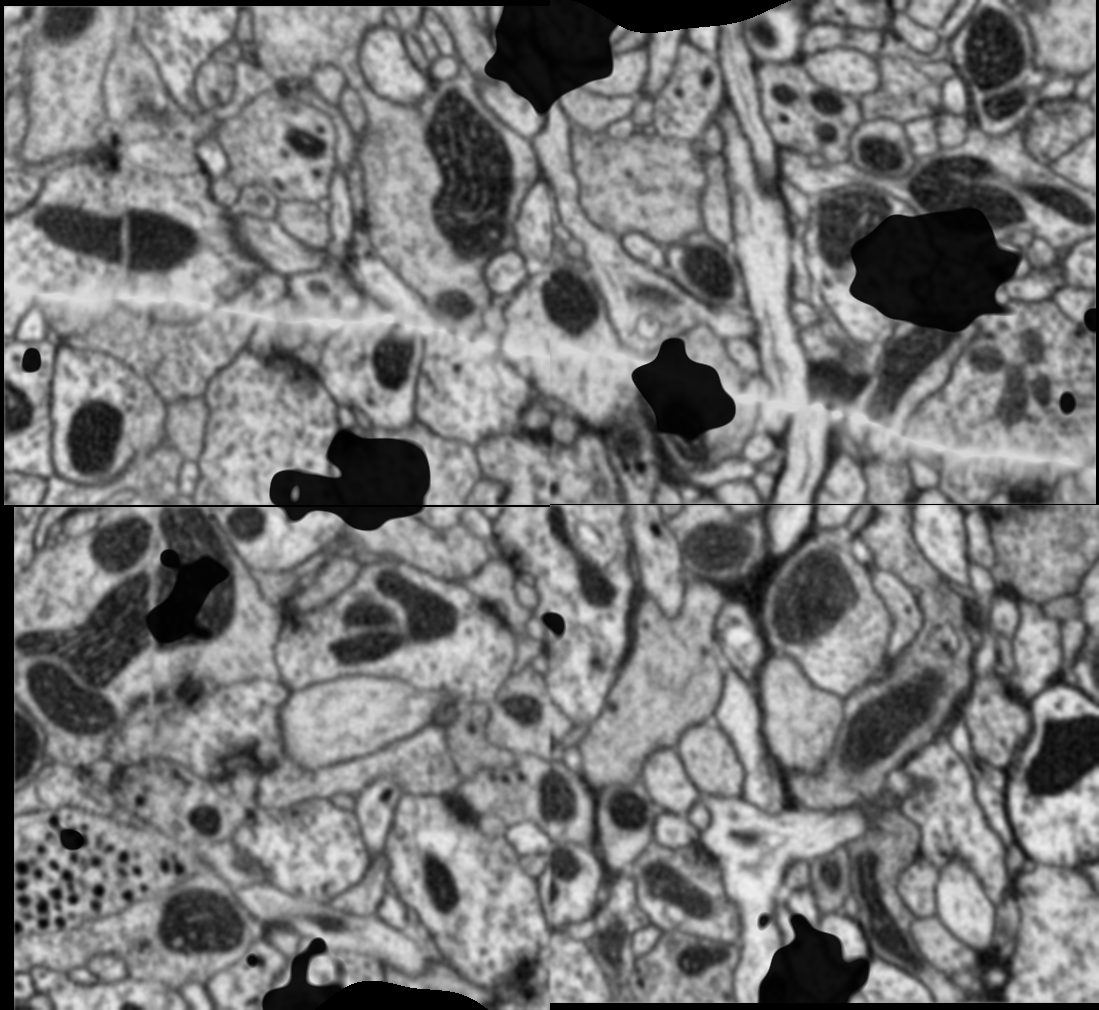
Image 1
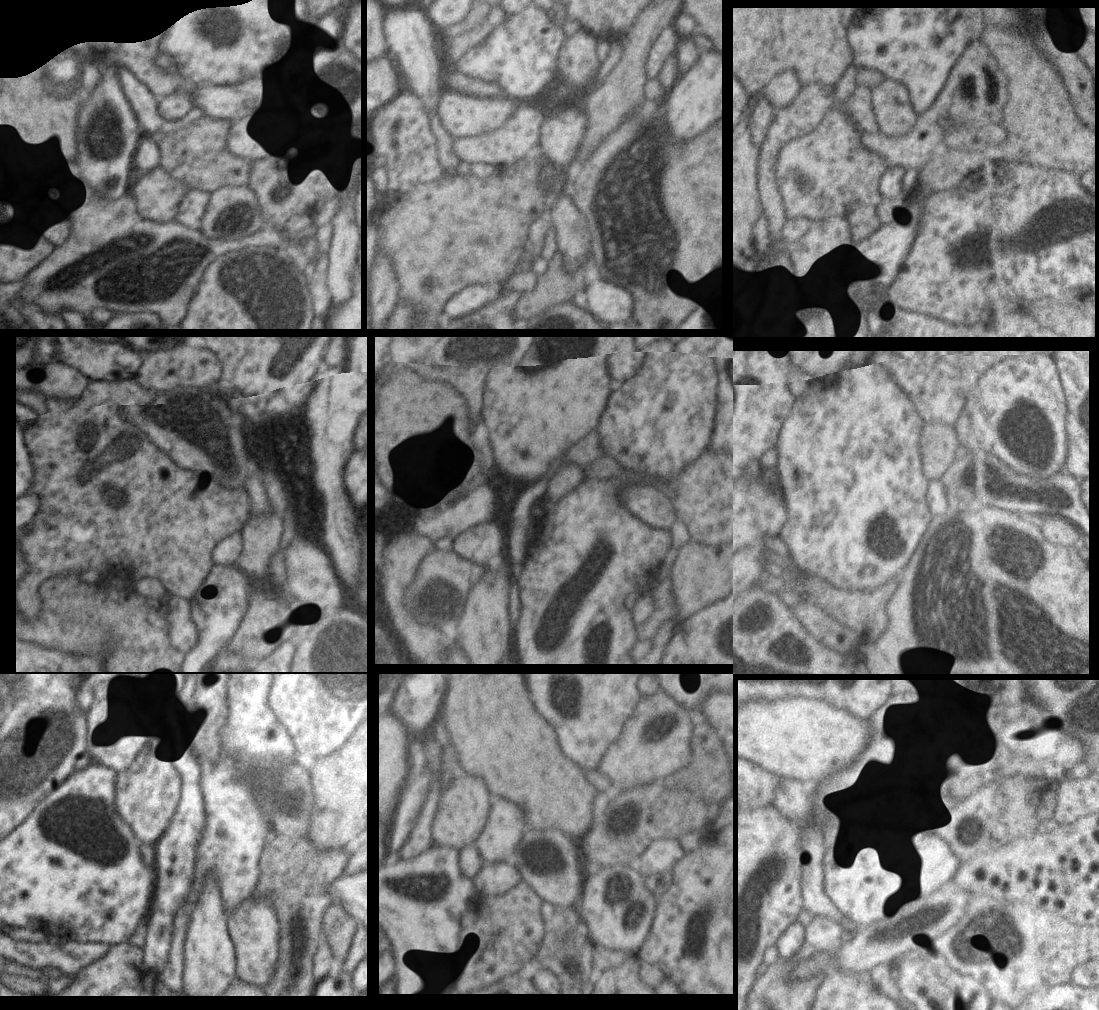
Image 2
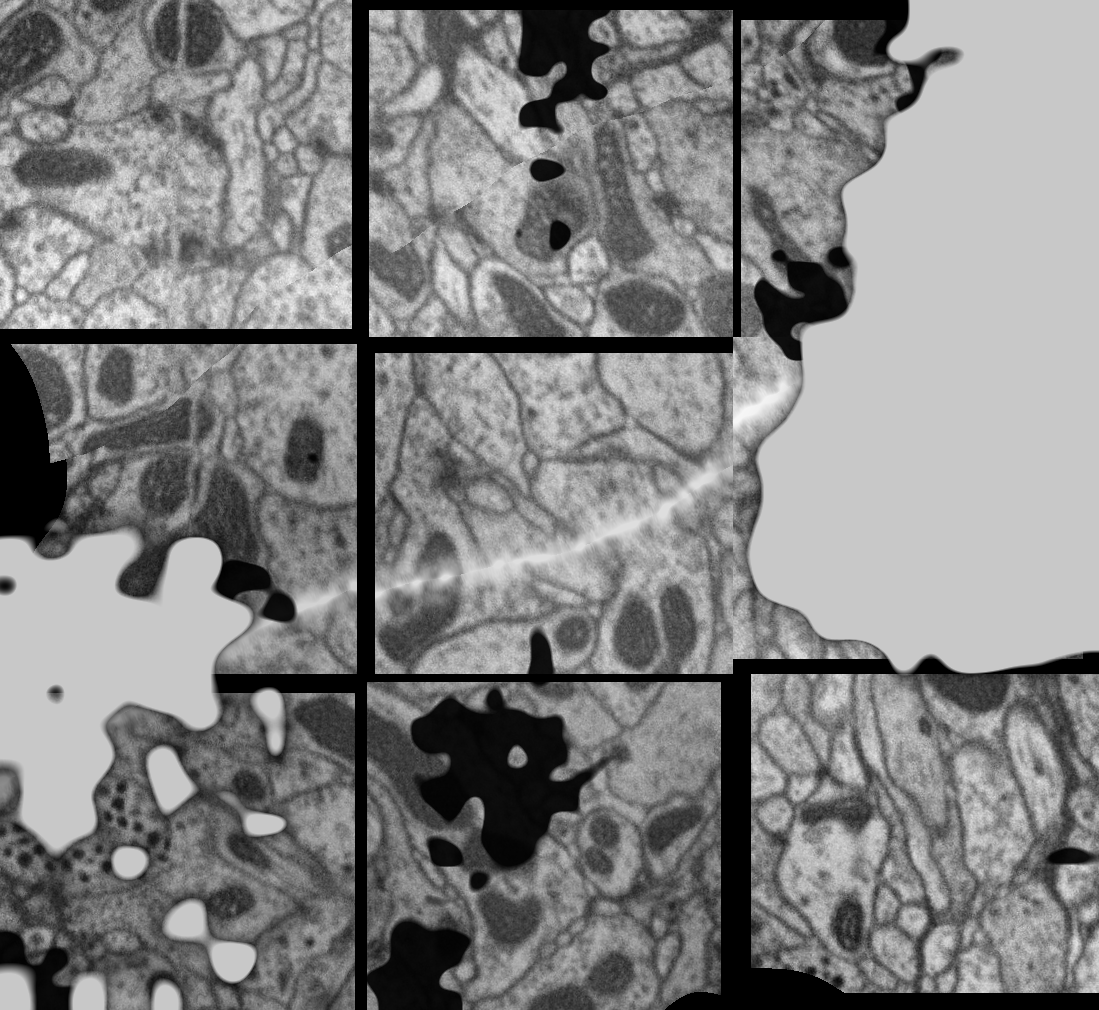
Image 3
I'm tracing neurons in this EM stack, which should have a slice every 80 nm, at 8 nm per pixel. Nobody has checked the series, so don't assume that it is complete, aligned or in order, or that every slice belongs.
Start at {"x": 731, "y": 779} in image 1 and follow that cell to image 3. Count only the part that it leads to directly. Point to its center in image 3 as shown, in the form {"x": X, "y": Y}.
{"x": 782, "y": 735}

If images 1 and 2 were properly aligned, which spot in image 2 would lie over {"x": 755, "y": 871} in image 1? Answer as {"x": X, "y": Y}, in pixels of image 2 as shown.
{"x": 426, "y": 918}

